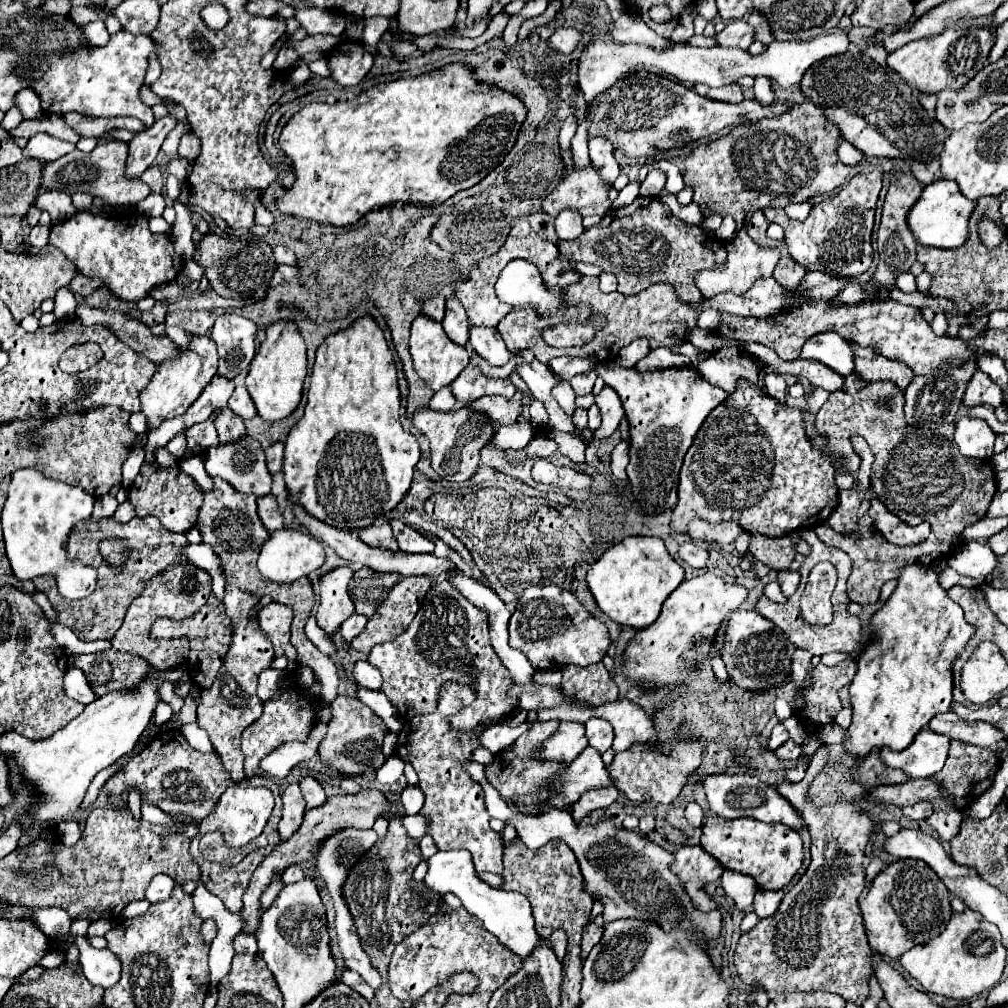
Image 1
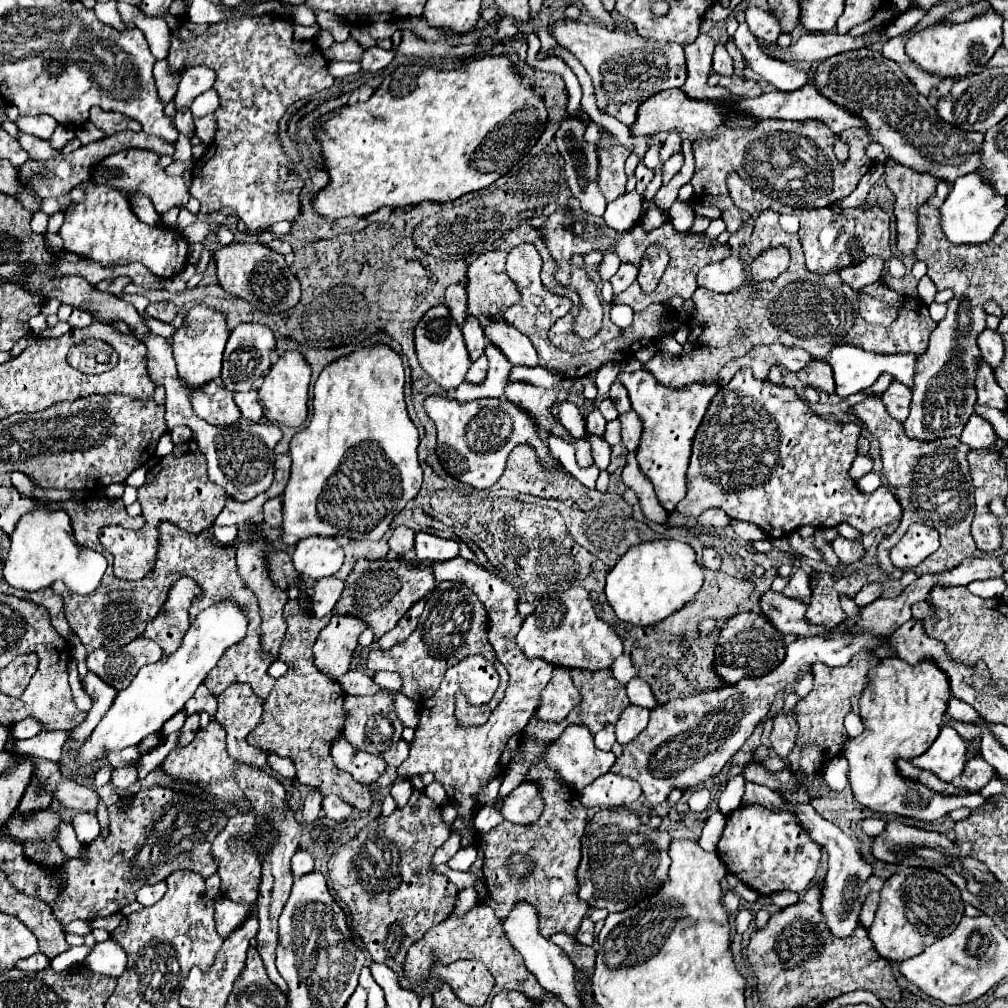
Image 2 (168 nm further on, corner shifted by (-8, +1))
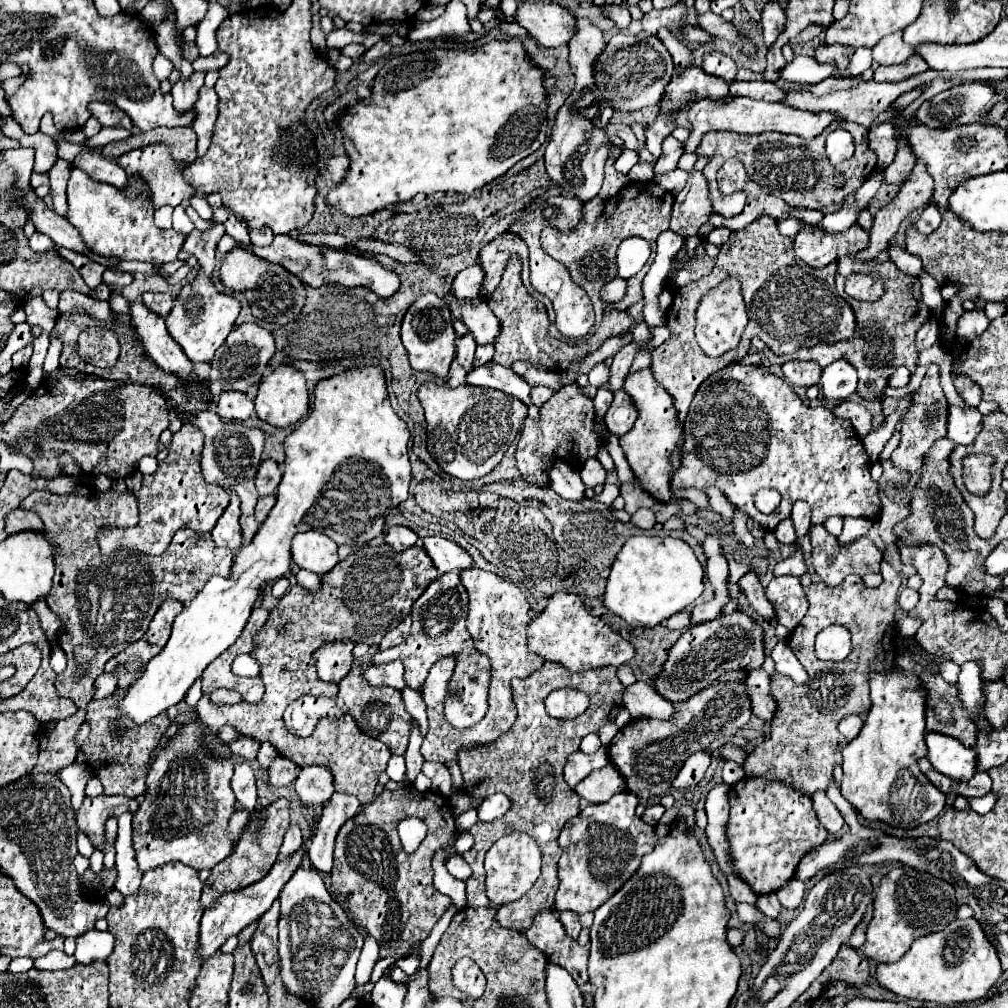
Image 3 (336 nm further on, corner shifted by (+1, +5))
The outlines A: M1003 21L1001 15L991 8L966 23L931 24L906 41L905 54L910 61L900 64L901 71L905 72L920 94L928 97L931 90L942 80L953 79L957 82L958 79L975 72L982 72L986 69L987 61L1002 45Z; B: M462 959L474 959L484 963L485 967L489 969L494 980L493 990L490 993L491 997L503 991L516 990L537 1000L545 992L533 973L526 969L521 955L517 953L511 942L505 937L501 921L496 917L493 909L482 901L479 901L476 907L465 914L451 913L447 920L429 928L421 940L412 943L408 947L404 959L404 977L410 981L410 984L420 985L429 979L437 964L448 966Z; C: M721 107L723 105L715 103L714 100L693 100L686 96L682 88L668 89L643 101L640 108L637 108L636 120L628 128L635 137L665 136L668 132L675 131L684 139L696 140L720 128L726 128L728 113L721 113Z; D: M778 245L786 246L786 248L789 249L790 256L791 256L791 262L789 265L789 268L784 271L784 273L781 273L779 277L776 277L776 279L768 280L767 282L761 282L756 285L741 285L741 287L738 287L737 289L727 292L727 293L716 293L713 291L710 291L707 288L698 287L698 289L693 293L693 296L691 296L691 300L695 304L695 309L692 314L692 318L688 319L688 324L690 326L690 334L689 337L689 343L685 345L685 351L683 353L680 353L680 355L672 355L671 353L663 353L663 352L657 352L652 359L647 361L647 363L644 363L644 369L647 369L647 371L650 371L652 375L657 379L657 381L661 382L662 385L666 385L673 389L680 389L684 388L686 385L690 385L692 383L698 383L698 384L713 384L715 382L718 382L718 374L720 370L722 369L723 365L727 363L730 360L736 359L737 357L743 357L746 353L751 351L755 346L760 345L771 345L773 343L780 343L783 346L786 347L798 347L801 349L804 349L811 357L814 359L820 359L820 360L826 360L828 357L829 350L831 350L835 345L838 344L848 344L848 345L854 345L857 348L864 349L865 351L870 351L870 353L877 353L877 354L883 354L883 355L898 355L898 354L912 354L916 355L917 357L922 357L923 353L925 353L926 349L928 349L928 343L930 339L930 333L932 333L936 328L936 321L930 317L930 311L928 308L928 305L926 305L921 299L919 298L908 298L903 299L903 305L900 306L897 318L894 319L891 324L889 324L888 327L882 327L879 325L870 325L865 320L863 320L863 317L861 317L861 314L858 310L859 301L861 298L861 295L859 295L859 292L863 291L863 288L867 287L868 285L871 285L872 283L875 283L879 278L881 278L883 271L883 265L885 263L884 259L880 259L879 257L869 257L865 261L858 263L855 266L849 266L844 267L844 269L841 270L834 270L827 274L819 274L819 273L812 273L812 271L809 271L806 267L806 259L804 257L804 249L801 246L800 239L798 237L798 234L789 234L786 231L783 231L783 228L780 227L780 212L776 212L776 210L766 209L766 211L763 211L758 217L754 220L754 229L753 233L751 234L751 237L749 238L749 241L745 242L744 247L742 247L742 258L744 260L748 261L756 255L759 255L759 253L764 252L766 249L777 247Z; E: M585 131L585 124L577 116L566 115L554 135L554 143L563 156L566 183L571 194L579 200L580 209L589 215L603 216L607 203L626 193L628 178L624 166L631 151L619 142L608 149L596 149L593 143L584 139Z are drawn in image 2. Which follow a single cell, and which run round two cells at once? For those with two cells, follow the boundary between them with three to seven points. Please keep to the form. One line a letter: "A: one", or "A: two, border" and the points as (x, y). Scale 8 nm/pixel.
A: two, border (910, 60), (930, 74), (939, 75), (942, 79)
B: one
C: one
D: two, border (838, 270), (837, 273), (840, 279), (849, 287), (859, 291)
E: two, border (596, 149), (597, 165), (594, 180), (607, 202)

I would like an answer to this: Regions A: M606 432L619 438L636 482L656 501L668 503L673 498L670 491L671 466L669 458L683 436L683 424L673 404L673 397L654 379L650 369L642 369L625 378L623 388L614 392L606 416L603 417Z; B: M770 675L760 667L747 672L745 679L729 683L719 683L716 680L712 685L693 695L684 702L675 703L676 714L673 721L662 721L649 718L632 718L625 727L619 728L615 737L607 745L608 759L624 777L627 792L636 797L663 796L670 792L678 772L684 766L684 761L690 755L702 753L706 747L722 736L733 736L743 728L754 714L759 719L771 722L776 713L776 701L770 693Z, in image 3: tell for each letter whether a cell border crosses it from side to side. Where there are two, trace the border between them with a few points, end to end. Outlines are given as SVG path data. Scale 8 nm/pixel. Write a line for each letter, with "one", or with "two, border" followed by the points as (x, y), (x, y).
A: two, border (623, 388), (637, 409), (637, 416), (633, 425), (619, 438)
B: two, border (744, 679), (747, 696), (750, 701), (750, 710), (753, 713)

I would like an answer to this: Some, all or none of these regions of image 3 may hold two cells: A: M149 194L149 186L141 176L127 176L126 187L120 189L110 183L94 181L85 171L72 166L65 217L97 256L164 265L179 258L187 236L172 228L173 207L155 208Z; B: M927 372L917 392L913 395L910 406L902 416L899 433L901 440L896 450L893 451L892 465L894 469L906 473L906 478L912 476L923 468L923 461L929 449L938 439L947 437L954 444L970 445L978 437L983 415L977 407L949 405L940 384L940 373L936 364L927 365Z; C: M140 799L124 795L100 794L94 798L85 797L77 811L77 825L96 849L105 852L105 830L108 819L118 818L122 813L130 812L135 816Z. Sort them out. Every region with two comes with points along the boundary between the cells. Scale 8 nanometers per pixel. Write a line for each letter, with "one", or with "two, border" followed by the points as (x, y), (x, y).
A: two, border (155, 208), (152, 215), (154, 223), (162, 229), (172, 229)
B: two, border (949, 405), (947, 407), (946, 436)
C: one

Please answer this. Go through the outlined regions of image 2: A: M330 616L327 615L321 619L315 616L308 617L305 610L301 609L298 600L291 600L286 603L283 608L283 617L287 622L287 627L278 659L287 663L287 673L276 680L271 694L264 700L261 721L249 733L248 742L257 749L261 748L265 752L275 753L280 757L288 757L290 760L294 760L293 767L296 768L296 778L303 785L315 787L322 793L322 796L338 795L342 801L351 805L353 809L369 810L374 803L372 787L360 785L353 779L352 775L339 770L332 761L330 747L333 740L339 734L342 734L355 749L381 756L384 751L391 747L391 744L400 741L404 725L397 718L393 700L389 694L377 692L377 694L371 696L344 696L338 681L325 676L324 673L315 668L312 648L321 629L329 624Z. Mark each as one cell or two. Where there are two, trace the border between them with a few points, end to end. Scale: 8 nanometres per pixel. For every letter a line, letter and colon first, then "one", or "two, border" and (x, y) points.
A: two, border (344, 696), (341, 709), (343, 713), (342, 733)

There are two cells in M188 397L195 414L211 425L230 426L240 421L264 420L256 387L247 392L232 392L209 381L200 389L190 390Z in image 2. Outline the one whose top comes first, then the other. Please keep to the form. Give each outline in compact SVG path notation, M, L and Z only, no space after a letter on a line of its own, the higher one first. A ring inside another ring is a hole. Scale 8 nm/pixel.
M215 381L206 382L200 389L192 389L188 392L193 411L199 418L215 426L230 426L243 421L241 412L234 401L234 392L228 391L225 386L220 387Z
M256 387L247 392L234 392L234 401L241 412L243 421L262 422L264 420Z

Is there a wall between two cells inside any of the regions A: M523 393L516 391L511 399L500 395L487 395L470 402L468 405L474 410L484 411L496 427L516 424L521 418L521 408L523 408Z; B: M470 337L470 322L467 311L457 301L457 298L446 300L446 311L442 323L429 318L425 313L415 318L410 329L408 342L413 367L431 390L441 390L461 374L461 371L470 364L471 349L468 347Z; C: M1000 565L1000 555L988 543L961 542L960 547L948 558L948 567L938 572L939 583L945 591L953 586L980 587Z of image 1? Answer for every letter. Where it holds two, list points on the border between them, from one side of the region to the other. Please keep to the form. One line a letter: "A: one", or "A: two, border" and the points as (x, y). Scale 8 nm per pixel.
A: one
B: two, border (442, 323), (442, 328), (453, 341), (467, 347)
C: two, border (948, 567), (962, 575), (973, 578), (985, 578)

